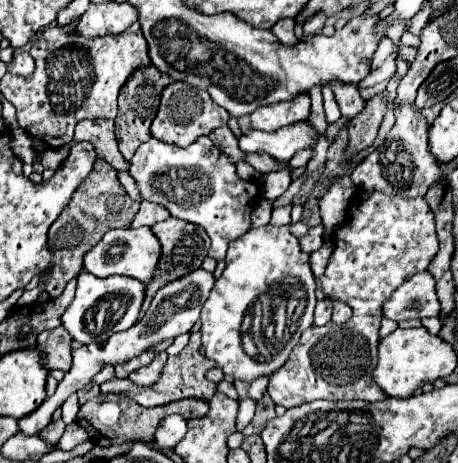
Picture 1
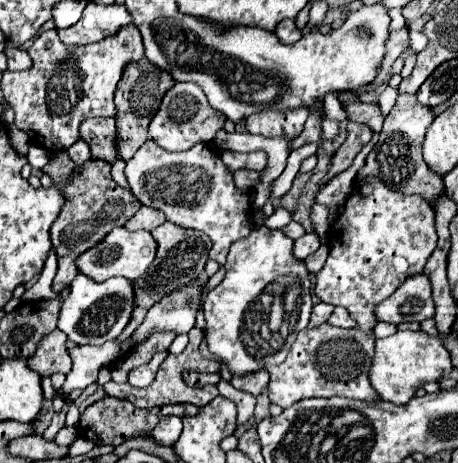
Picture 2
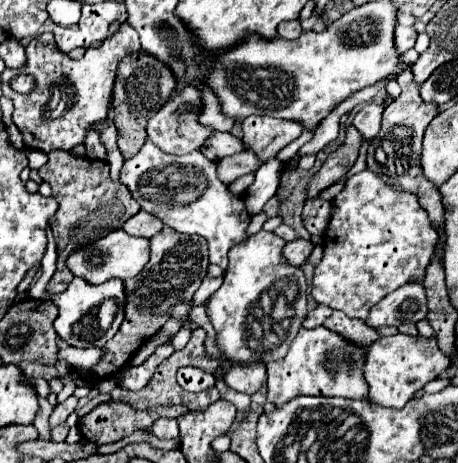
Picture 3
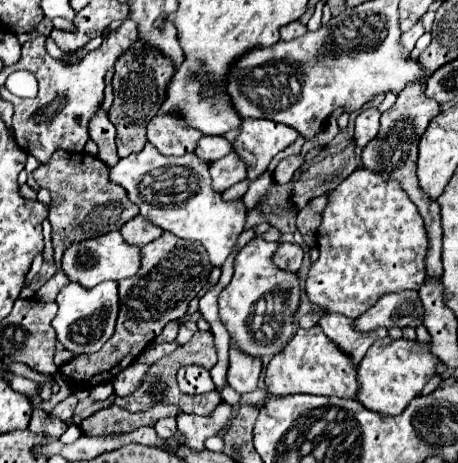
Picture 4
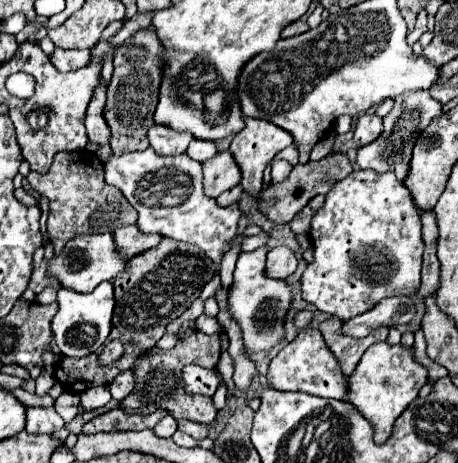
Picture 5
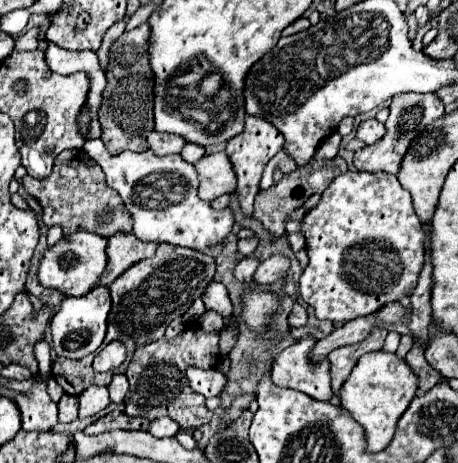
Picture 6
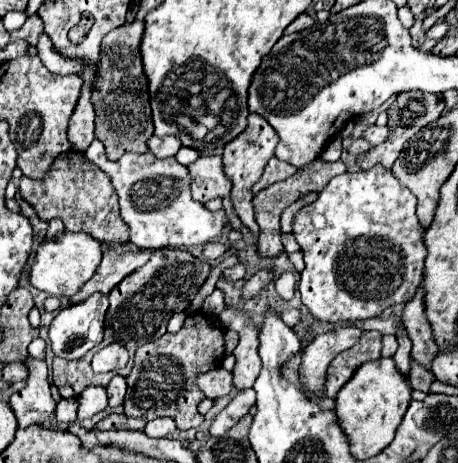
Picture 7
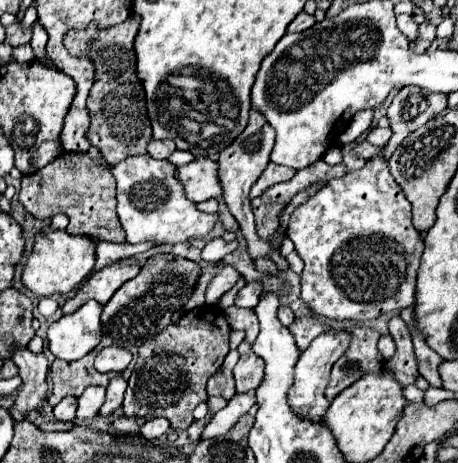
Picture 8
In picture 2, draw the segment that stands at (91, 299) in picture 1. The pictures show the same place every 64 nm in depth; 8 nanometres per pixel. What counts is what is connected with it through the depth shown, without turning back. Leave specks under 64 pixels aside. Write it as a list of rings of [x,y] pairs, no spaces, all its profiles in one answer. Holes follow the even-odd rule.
[[[78,274],[70,284],[70,296],[64,300],[60,310],[58,328],[66,332],[68,340],[78,346],[104,344],[116,338],[132,318],[134,310],[134,282],[128,278],[110,278],[106,282],[94,282],[88,276]]]

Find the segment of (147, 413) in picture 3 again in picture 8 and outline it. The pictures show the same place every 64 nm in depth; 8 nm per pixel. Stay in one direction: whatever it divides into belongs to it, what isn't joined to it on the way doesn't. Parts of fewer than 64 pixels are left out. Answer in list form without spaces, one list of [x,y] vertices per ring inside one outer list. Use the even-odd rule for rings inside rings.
[[[120,416],[120,418],[116,418],[110,426],[112,426],[116,432],[120,432],[120,434],[138,434],[144,422],[146,422],[144,418],[132,418],[132,420],[130,420],[130,418]]]

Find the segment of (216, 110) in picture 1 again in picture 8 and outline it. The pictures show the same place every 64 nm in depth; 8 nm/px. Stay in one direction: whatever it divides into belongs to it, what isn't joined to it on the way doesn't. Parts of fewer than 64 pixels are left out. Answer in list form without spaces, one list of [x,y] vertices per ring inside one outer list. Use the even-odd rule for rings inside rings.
[[[150,140],[150,144],[148,144],[148,154],[152,158],[164,160],[164,158],[170,158],[172,152],[176,152],[174,140],[164,140],[164,142],[162,140]]]

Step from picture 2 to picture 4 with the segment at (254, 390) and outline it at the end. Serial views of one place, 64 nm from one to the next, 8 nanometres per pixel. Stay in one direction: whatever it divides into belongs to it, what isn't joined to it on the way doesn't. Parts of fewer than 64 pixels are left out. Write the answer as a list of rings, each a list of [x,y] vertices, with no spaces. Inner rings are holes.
[[[230,346],[230,368],[228,368],[228,386],[232,386],[238,394],[248,394],[258,388],[262,372],[262,362],[252,360],[252,356],[240,356],[236,348]]]

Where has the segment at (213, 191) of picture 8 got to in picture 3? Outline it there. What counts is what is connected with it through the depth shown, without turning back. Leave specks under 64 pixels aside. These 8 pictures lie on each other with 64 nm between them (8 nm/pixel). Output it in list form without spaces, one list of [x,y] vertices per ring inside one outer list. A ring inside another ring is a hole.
[[[240,152],[234,156],[226,156],[224,160],[218,160],[218,172],[220,178],[224,178],[226,184],[232,184],[236,178],[248,174],[248,172],[256,172],[262,166],[260,158],[256,156],[256,152]]]

